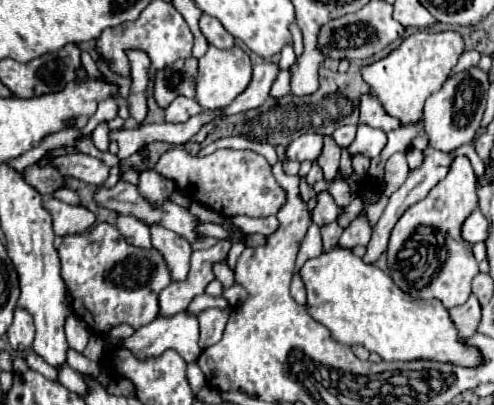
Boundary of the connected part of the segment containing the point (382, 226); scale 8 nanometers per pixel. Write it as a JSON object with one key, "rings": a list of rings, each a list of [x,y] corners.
{"rings":[[[427,148],[425,150],[425,162],[417,168],[417,170],[413,170],[411,174],[409,174],[409,178],[405,180],[405,184],[397,190],[397,192],[393,192],[391,194],[391,198],[389,198],[389,204],[387,204],[387,208],[383,210],[383,214],[381,214],[381,218],[379,218],[379,222],[377,222],[377,226],[375,226],[375,230],[373,230],[373,236],[371,236],[371,240],[369,240],[369,244],[367,244],[367,254],[365,254],[365,258],[363,258],[363,262],[369,262],[369,264],[373,264],[385,250],[387,250],[387,240],[389,240],[389,234],[391,234],[391,230],[393,230],[393,226],[395,226],[395,222],[401,218],[401,214],[411,206],[411,204],[415,204],[415,202],[419,202],[419,200],[423,200],[427,194],[429,194],[429,190],[441,180],[441,178],[445,178],[445,174],[447,174],[447,170],[449,170],[449,164],[451,164],[451,156],[449,154],[445,154],[445,152],[439,152],[439,150],[435,150],[435,148]]]}

